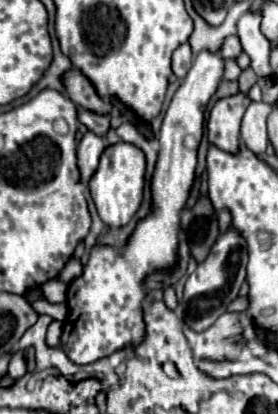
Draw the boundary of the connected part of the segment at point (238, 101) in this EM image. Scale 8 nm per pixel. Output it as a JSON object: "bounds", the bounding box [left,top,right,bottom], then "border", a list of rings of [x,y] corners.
{"bounds":[208,92,250,154],"border":[[[244,92],[222,98],[214,104],[208,116],[208,140],[224,152],[236,154],[240,146],[240,124],[250,98]]]}

